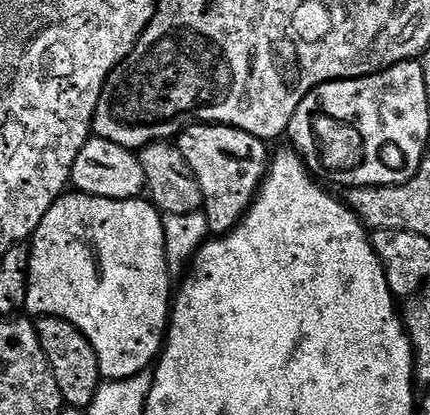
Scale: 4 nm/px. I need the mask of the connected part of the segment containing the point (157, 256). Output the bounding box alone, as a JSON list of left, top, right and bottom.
[26,193,172,380]

